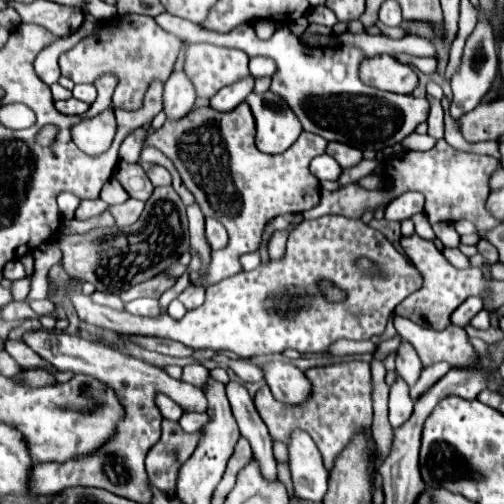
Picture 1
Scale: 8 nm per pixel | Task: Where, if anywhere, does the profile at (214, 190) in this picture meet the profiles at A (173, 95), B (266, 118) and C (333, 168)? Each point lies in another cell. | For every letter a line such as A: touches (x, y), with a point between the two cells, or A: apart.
A: touches (182, 116)
B: touches (256, 132)
C: touches (309, 167)

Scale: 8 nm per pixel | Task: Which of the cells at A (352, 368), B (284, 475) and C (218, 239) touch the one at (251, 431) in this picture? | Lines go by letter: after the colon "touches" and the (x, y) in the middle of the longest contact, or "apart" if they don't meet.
A: touches (261, 419)
B: touches (276, 469)
C: apart

